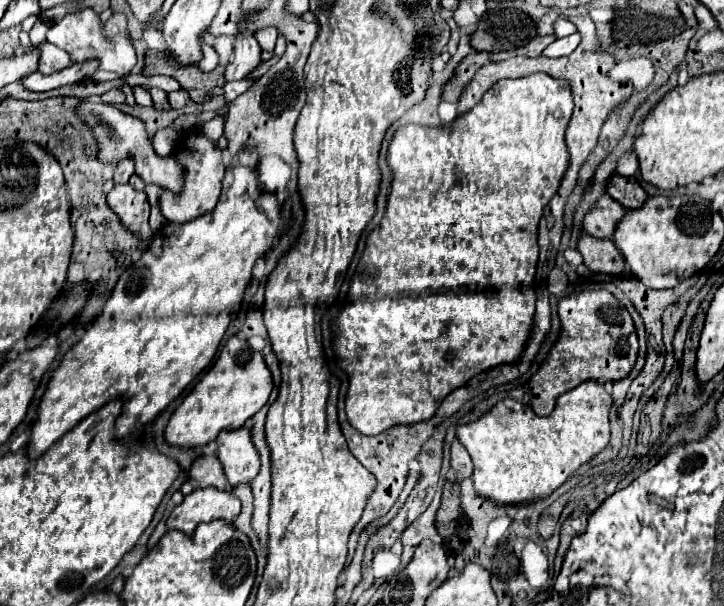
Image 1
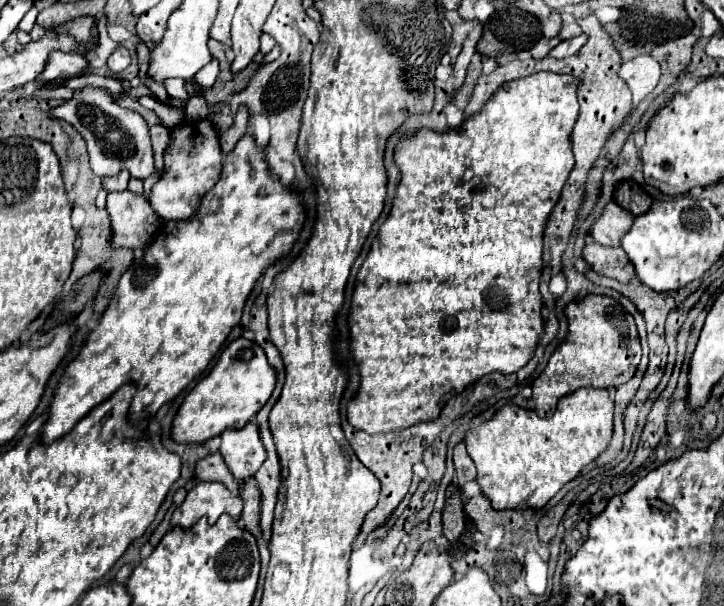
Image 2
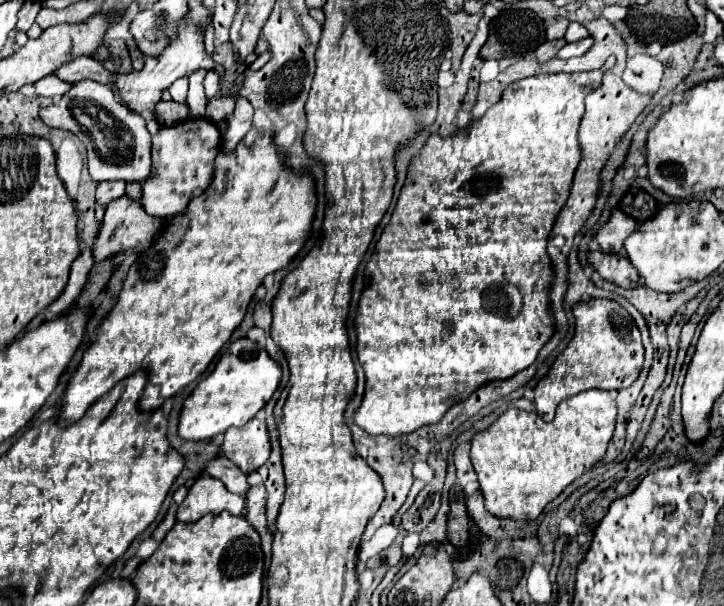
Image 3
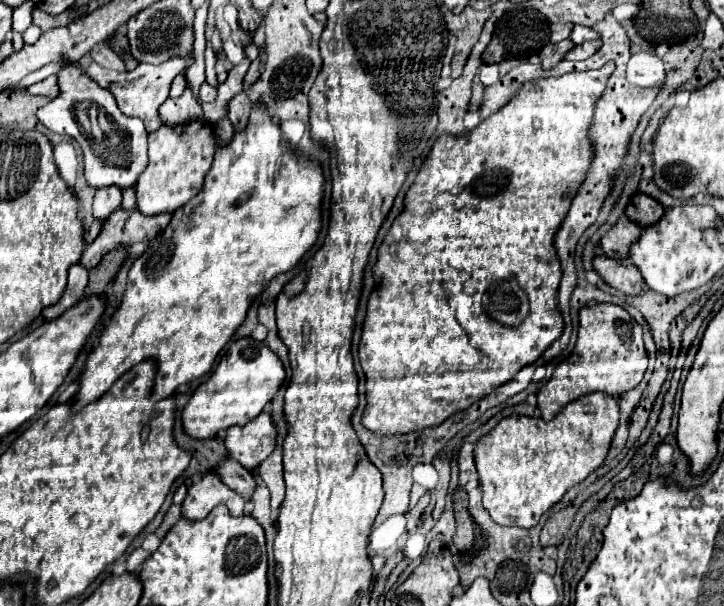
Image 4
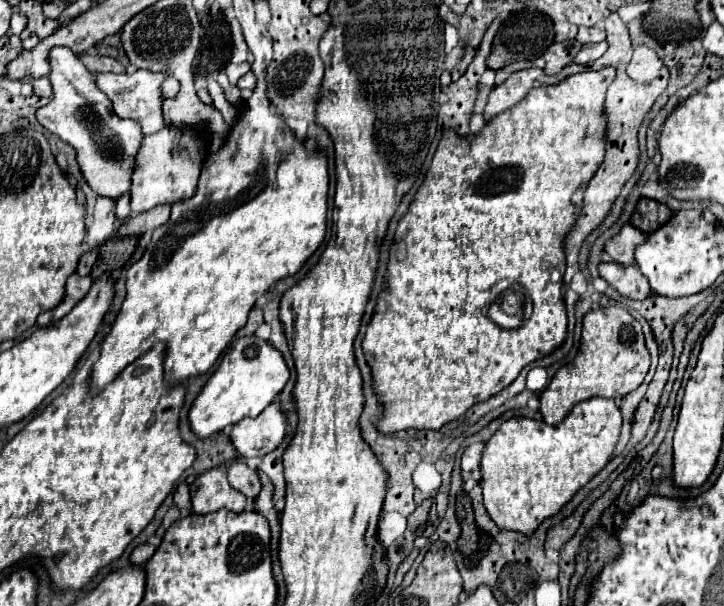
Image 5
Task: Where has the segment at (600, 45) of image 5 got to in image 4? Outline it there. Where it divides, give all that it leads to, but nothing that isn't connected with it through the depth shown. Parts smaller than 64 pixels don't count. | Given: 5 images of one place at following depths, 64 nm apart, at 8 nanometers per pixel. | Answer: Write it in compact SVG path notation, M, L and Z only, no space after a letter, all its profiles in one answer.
M588 40L582 44L576 44L572 48L572 52L566 52L566 60L586 60L588 56L592 56L592 52L596 52L596 48L600 48L598 40Z

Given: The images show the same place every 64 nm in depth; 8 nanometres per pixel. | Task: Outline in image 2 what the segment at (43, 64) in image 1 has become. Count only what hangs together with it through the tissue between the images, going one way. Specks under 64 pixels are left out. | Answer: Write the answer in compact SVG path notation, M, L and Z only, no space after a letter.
M52 50L48 54L48 64L42 70L42 78L44 80L52 80L52 78L66 78L66 76L76 76L80 74L80 70L84 70L88 66L86 56L80 54L70 54L70 52L62 52L62 50Z

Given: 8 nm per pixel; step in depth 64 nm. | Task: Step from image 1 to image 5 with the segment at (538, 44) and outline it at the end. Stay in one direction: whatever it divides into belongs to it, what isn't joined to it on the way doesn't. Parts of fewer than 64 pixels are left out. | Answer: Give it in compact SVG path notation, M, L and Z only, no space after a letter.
M568 40L568 42L562 42L562 44L552 44L544 52L544 60L546 60L544 72L548 72L548 74L560 72L560 68L564 68L566 64L572 62L572 58L576 56L576 52L578 52L580 46L582 44L578 40Z

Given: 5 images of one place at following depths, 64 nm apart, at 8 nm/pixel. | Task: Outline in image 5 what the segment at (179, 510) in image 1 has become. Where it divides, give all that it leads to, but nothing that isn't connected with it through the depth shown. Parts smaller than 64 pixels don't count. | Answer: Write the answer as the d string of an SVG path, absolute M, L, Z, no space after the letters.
M218 466L194 480L190 486L190 502L194 514L210 514L220 508L228 508L236 514L244 510L246 498L228 484L224 472L226 466Z

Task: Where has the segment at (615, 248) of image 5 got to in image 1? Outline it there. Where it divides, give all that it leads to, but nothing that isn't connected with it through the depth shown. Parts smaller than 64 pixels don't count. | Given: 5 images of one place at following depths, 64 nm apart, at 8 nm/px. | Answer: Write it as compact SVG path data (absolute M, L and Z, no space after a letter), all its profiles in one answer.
M604 194L598 198L598 202L592 206L592 210L586 212L586 216L582 220L582 228L590 236L610 240L612 228L616 228L616 220L620 220L620 216L624 216L624 208L620 204L616 204L616 200L612 200L608 194Z

